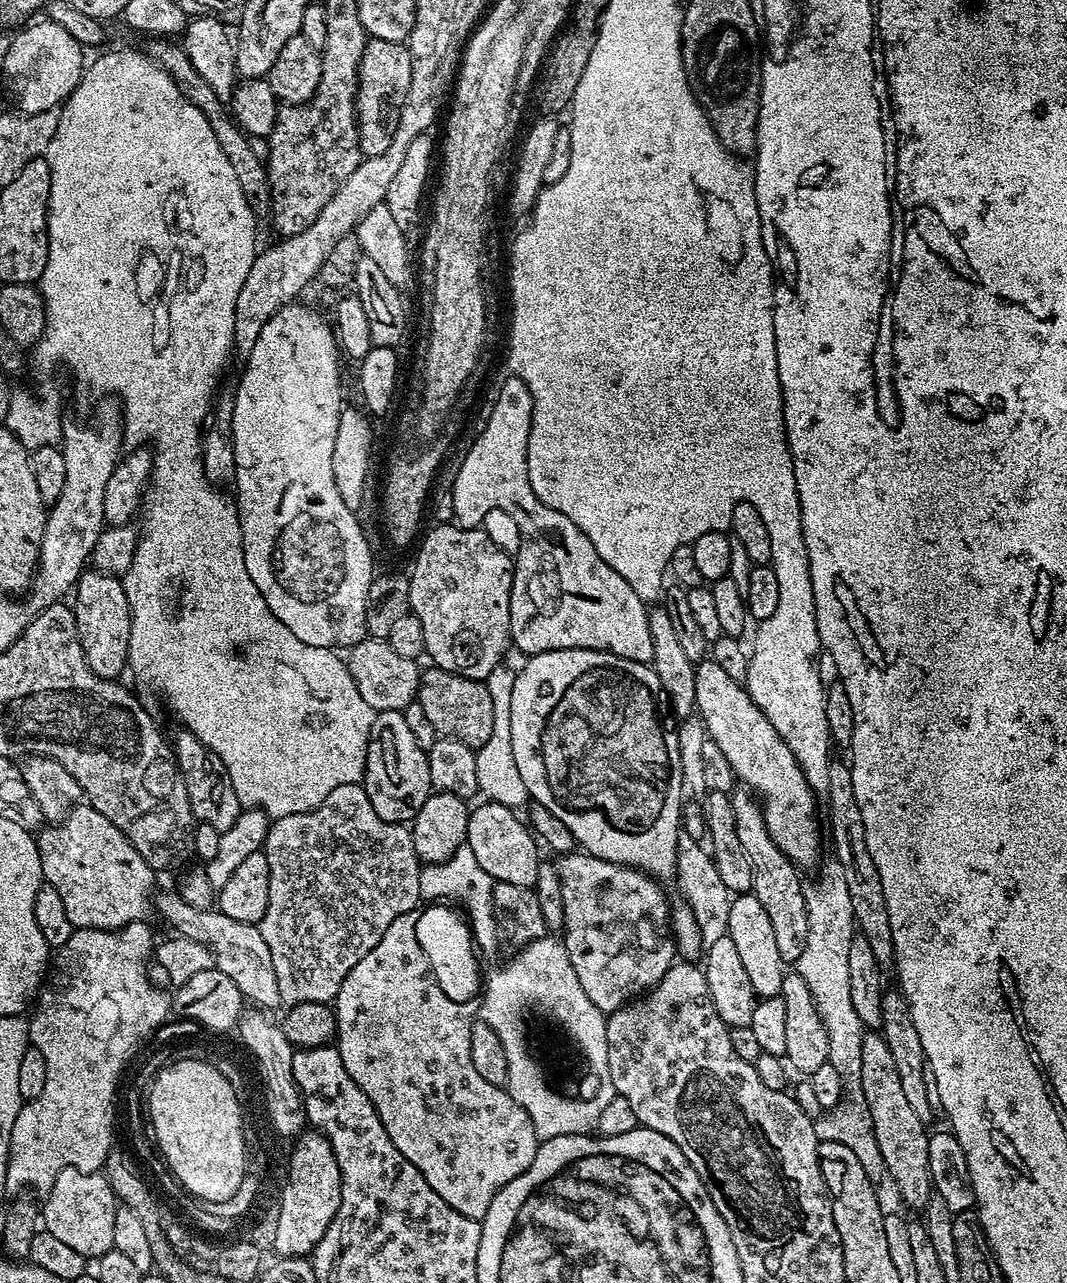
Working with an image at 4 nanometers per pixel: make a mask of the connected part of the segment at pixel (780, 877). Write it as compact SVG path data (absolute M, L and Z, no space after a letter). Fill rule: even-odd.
M740 786L731 793L734 806L734 818L738 822L738 838L750 858L752 867L752 891L763 909L770 914L771 925L774 926L775 945L785 965L795 965L796 959L806 950L806 934L810 934L810 918L806 914L806 898L804 897L805 881L800 880L797 865L770 838L770 830L766 830L766 818L760 801L747 787Z

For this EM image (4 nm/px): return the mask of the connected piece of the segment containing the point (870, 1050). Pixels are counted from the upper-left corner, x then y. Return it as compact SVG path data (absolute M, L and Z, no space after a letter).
M865 1031L862 1038L862 1070L858 1087L872 1123L874 1138L878 1138L878 1150L882 1150L887 1179L892 1179L897 1194L910 1207L924 1209L928 1205L928 1199L934 1195L930 1178L930 1132L929 1129L924 1129L927 1128L925 1121L920 1120L918 1114L914 1114L914 1109L908 1105L902 1082L898 1078L898 1069L890 1054L890 1046L879 1031Z

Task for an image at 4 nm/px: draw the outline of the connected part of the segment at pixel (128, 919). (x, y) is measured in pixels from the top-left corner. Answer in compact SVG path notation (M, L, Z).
M81 802L65 815L62 822L41 827L36 836L36 845L42 862L44 884L58 890L73 929L98 928L113 932L115 928L124 928L135 920L149 919L148 911L151 913L154 908L154 869L148 865L146 858L142 858L142 854L138 854L138 850L134 850L126 834L122 834L122 830L118 830L118 826L114 826L114 822L93 808L91 803Z

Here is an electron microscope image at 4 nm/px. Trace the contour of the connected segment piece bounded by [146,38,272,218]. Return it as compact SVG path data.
M152 38L148 40L146 55L158 65L164 68L166 74L179 86L184 97L210 122L210 130L214 130L214 138L218 138L218 146L222 146L222 154L226 154L226 159L230 161L230 166L238 178L238 186L242 186L242 194L246 197L246 202L250 210L257 218L264 218L271 213L272 195L270 194L270 182L268 181L268 170L265 161L260 160L257 155L250 150L247 142L247 135L232 119L226 104L214 94L210 84L202 78L201 74L191 65L190 58L187 57L179 43L173 42L168 38Z

